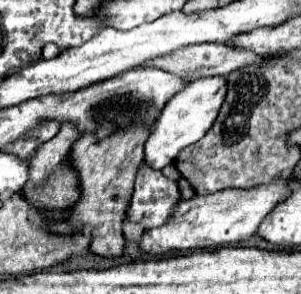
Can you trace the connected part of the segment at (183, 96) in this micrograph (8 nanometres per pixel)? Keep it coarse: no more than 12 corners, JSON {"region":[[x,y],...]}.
{"region":[[225,76],[189,82],[165,104],[145,142],[161,170],[217,118]]}

